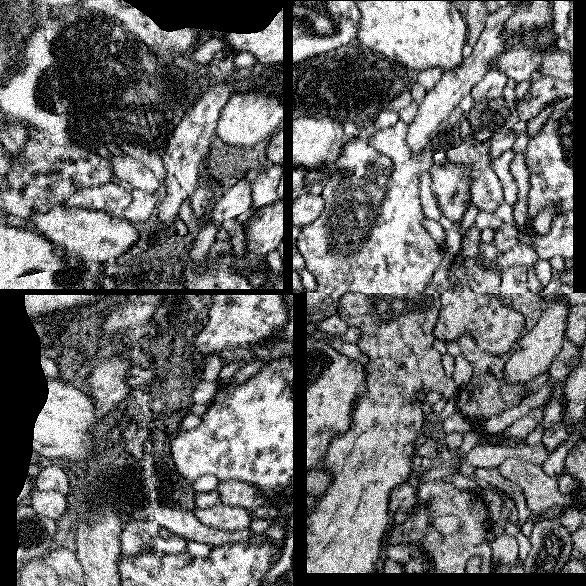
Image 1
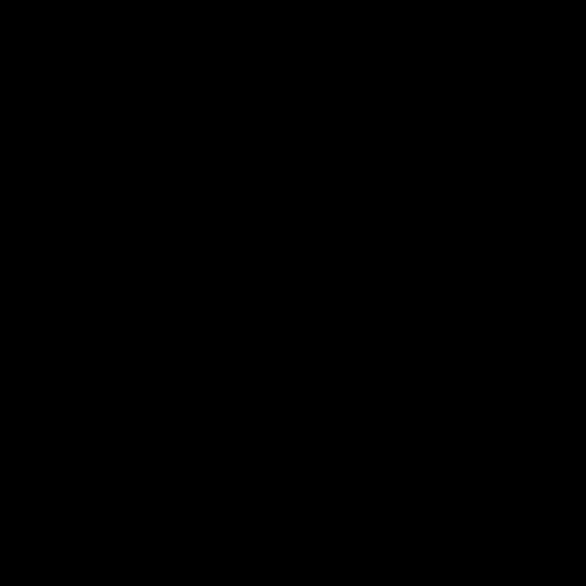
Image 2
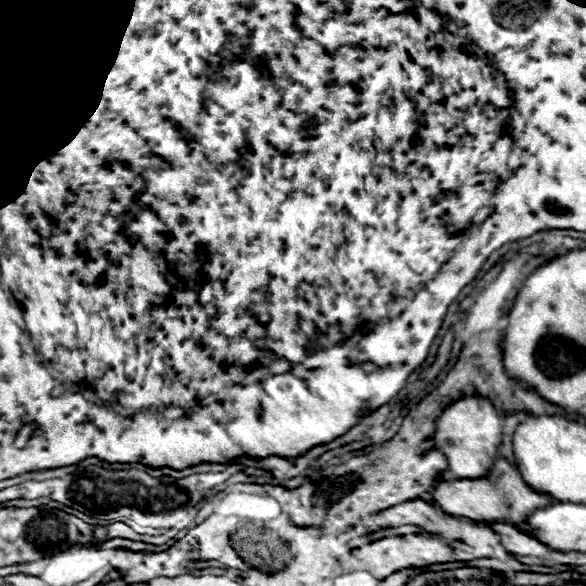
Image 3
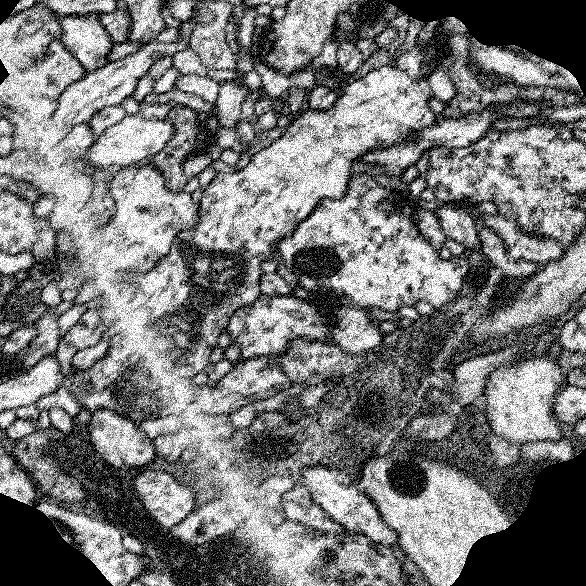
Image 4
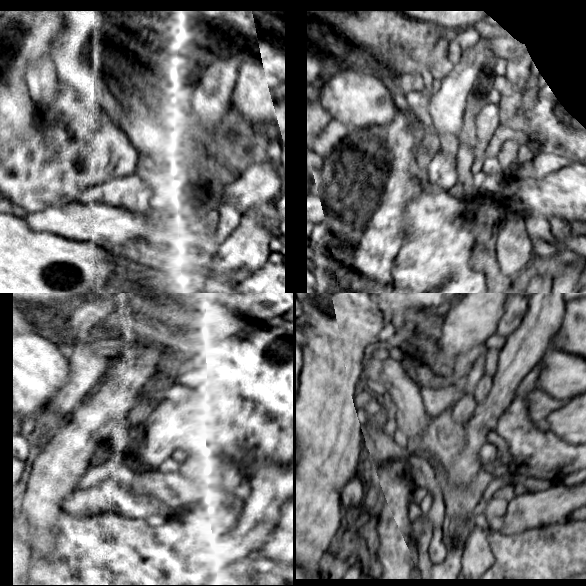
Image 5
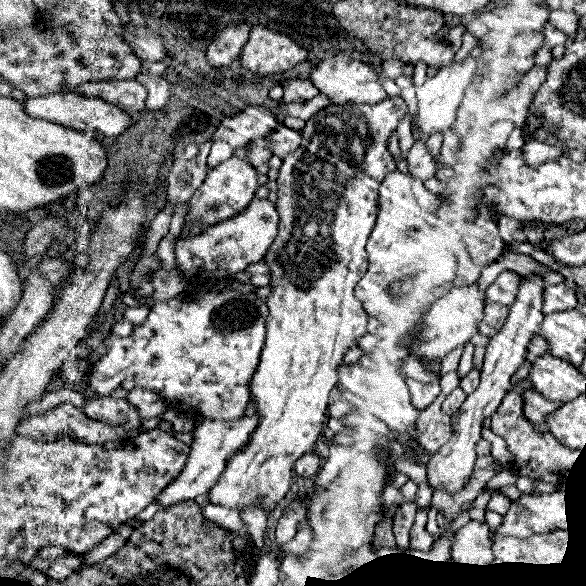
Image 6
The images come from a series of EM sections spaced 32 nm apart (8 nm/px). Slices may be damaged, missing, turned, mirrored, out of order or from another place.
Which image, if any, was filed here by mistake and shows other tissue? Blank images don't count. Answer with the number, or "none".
3

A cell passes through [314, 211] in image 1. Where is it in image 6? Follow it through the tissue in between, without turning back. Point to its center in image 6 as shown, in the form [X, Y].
[285, 140]

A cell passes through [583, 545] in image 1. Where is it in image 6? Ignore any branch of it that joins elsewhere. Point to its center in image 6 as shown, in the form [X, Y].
[498, 504]

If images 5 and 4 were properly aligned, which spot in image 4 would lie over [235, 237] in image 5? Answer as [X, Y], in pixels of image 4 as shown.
[256, 395]

